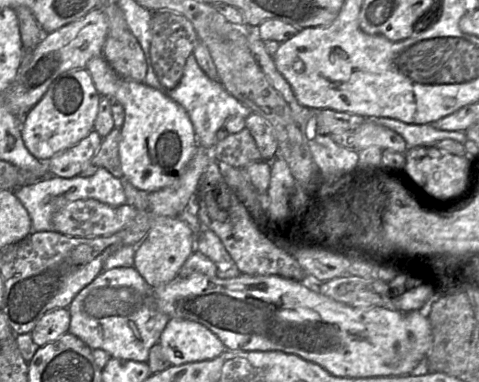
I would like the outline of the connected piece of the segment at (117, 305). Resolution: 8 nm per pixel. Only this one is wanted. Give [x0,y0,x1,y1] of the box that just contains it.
[68,267,170,362]

